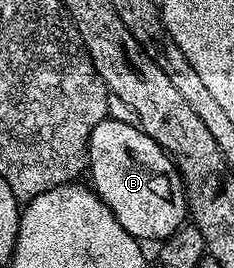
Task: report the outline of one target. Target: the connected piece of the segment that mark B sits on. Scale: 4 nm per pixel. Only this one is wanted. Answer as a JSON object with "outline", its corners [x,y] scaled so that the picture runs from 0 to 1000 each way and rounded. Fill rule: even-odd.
{"outline":[[[432,451],[376,530],[376,649],[419,735],[594,903],[688,907],[799,836],[795,698],[739,586],[585,466]]]}

